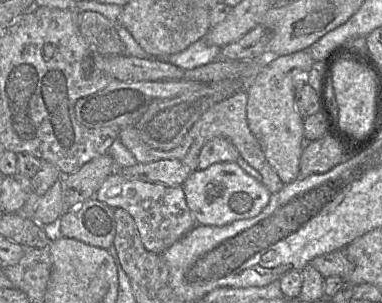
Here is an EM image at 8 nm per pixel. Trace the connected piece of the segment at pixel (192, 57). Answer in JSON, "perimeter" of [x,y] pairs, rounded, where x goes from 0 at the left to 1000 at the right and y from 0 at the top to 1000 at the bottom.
{"perimeter":[[[521,129],[469,175],[408,195],[432,198],[479,231],[497,231],[576,191],[579,158],[565,149],[547,149],[534,129]]]}

